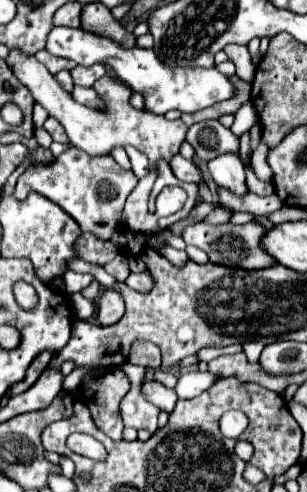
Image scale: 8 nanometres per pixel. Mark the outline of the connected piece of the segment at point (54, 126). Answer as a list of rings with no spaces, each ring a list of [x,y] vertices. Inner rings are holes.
[[[49,117],[49,119],[45,121],[45,129],[47,129],[49,135],[53,137],[53,141],[59,141],[59,143],[67,143],[67,145],[69,145],[69,139],[67,139],[67,135],[65,135],[65,129],[63,129],[53,117]]]

